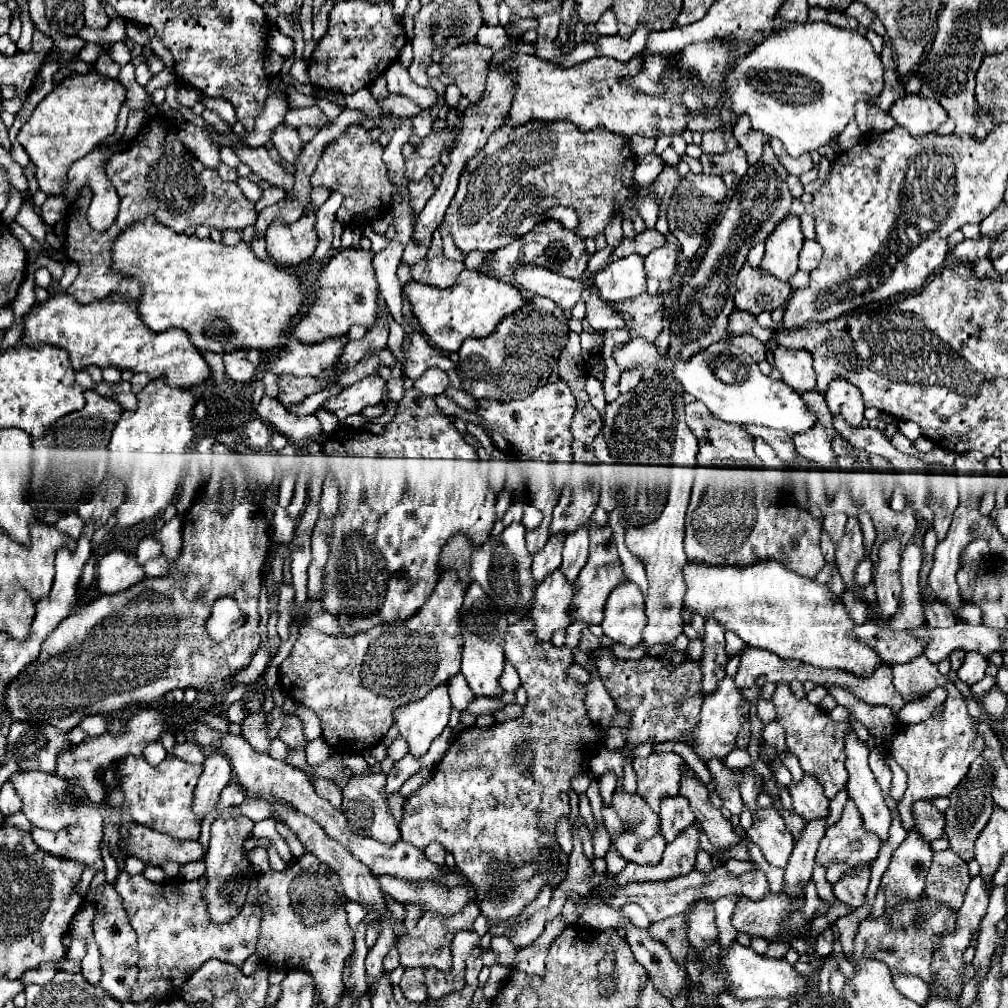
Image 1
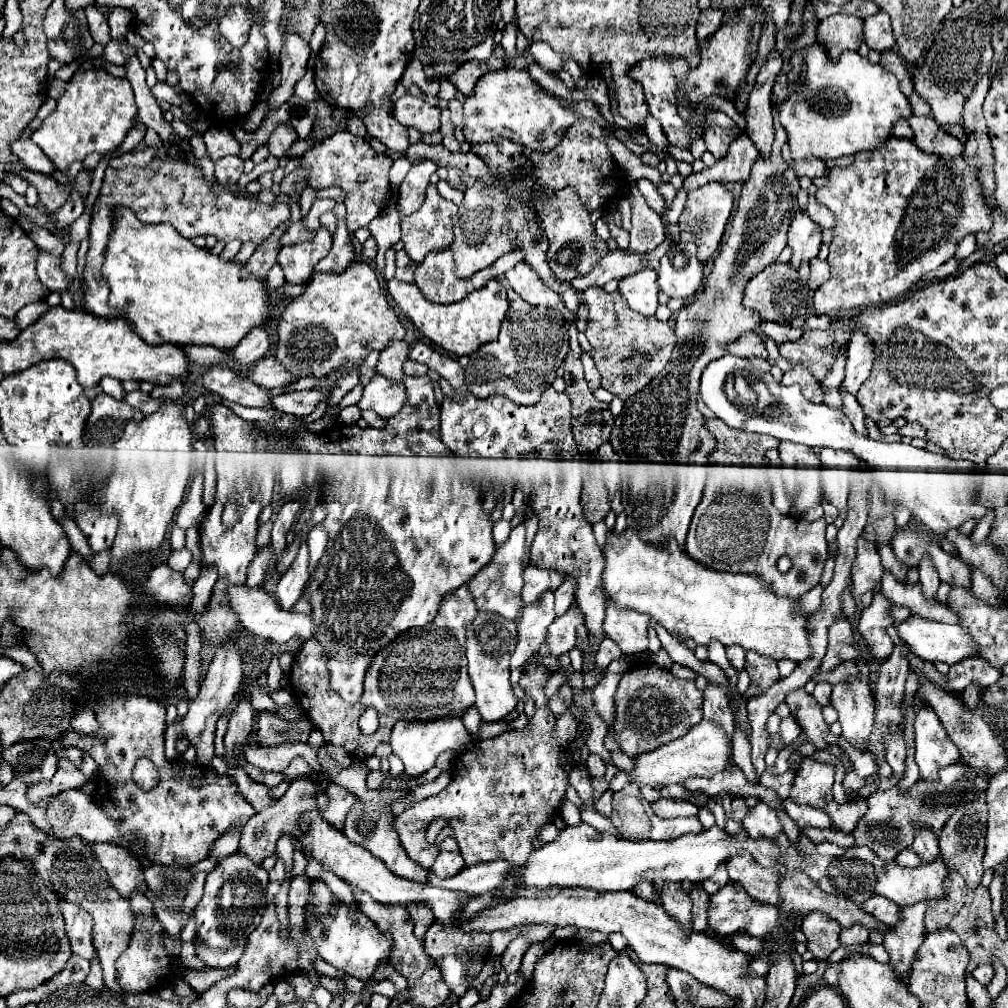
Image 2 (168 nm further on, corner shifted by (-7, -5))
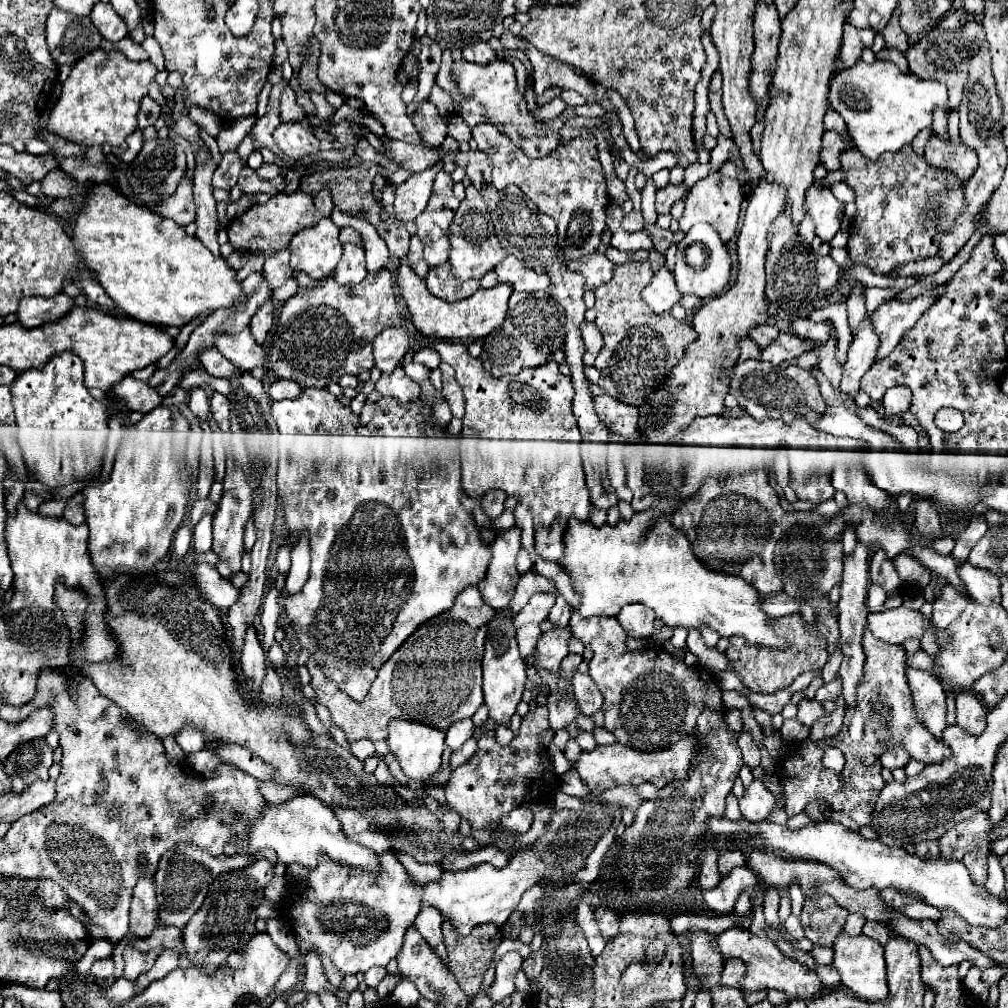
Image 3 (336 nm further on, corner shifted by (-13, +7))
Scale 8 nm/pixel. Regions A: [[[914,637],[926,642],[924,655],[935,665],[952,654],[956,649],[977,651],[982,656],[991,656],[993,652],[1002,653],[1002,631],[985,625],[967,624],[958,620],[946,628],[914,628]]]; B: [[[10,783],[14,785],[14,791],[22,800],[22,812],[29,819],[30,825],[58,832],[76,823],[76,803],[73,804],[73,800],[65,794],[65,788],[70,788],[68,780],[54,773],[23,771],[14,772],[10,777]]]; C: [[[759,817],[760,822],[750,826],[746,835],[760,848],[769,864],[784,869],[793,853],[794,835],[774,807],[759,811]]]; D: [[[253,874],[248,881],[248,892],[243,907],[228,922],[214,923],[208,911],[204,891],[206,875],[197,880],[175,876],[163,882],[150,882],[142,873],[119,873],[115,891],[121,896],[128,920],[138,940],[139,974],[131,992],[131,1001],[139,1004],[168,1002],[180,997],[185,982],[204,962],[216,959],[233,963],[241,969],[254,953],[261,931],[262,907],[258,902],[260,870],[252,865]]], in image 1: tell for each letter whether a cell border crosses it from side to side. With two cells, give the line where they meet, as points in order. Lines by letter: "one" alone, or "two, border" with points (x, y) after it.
A: one
B: one
C: one
D: one

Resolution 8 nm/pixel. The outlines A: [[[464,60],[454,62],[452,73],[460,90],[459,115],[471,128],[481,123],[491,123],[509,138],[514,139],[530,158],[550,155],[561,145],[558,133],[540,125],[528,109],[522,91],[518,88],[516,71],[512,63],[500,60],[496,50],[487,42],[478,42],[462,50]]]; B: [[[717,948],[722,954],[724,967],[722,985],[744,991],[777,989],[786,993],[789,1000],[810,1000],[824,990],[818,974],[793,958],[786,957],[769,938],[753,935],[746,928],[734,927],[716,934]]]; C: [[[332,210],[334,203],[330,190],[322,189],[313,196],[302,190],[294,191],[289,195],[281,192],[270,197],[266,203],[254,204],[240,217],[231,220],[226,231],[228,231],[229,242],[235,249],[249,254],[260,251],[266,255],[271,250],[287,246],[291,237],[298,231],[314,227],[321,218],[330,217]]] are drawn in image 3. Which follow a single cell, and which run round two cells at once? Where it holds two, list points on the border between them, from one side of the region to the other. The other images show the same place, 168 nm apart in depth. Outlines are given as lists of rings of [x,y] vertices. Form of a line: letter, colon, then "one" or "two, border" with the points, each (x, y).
A: two, border (464, 60), (477, 63), (499, 60)
B: two, border (725, 960), (736, 957), (745, 963), (746, 972), (739, 981), (739, 987)
C: one

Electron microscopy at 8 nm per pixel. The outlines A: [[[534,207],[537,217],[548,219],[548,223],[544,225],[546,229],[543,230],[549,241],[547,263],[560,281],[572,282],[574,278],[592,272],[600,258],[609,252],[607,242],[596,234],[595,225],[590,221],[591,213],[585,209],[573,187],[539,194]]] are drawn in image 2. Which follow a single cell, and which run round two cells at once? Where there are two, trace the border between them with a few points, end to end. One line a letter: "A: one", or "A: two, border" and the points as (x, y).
A: one

